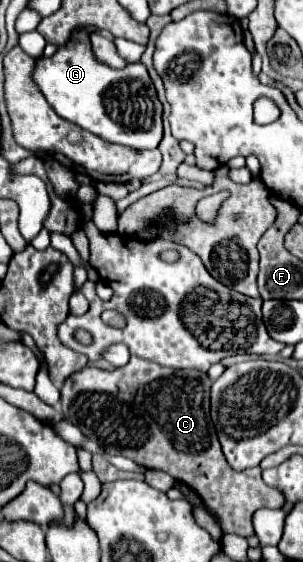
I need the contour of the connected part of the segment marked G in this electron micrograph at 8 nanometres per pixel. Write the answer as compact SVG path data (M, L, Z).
M76 28L70 34L70 42L64 46L58 46L54 56L40 58L38 66L34 70L34 82L38 84L40 92L48 100L48 104L54 108L58 116L62 116L68 122L76 122L80 128L108 140L114 144L122 144L136 150L154 150L158 148L162 140L162 104L156 96L156 88L150 80L150 74L142 62L126 64L126 68L116 70L108 64L100 62L90 44L90 34L86 28Z

